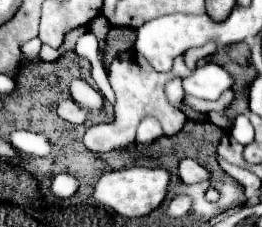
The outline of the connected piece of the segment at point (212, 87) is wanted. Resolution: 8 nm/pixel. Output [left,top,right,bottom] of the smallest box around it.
[182,64,232,100]

